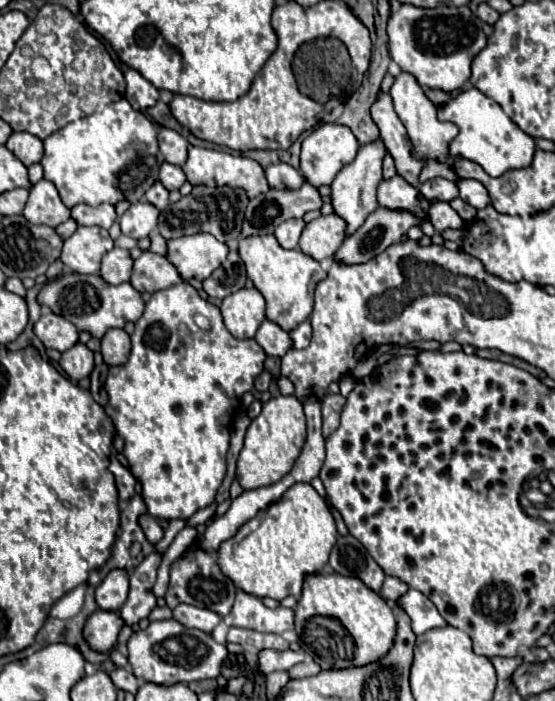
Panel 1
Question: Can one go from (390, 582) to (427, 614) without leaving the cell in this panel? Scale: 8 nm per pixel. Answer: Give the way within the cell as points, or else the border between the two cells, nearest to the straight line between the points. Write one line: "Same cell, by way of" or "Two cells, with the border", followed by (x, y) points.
Two cells, with the border (393, 606), (394, 603), (397, 601), (397, 598), (405, 594), (405, 592), (407, 592), (408, 587)

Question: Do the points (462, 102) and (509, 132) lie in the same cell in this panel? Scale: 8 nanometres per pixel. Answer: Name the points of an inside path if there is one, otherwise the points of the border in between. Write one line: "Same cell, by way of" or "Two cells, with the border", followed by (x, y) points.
Same cell, by way of (487, 119)

